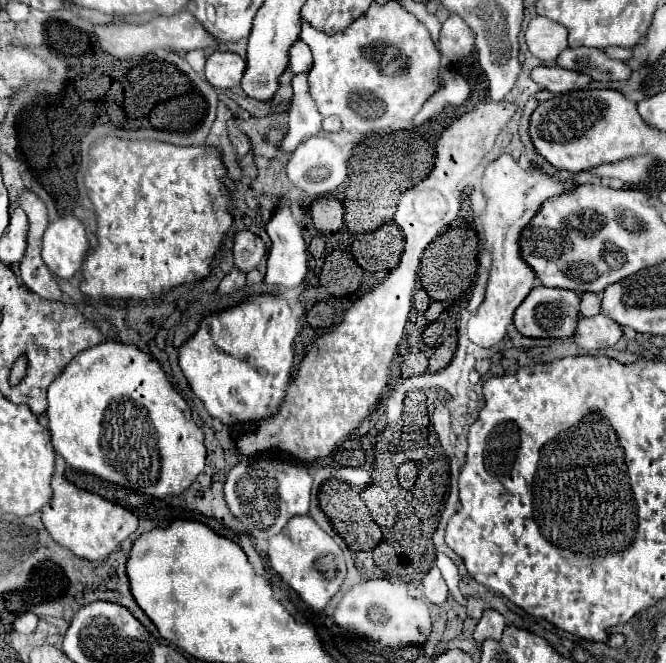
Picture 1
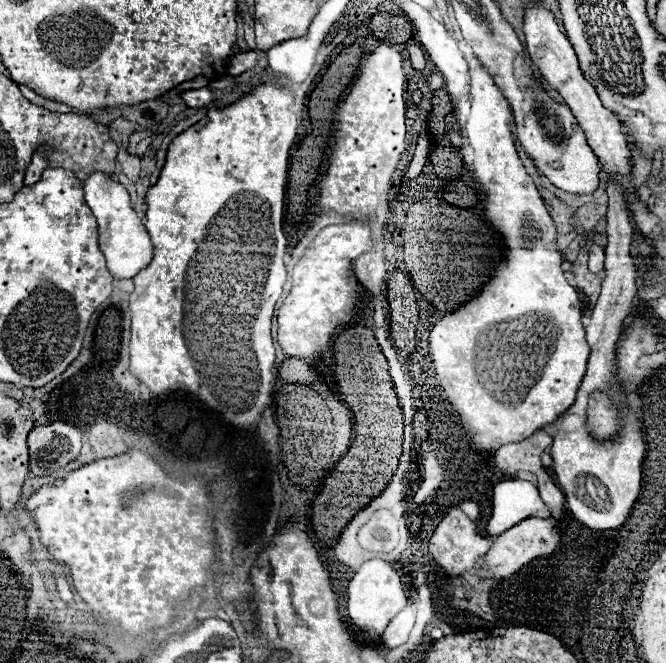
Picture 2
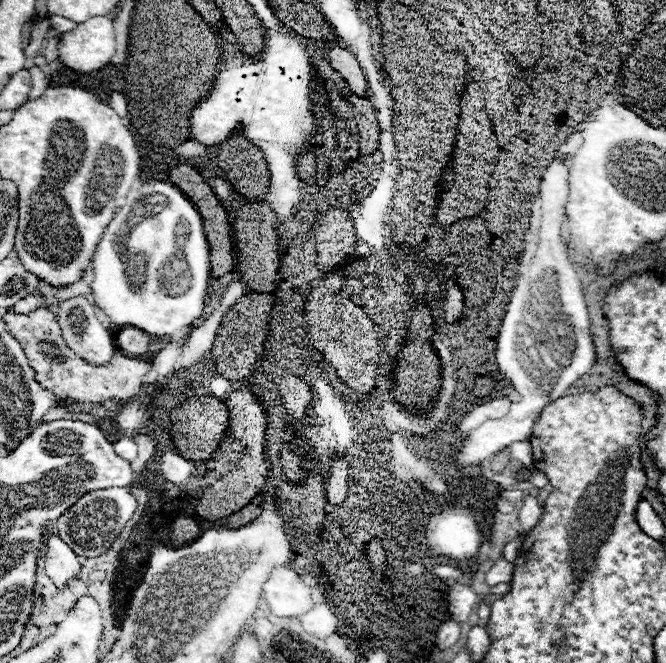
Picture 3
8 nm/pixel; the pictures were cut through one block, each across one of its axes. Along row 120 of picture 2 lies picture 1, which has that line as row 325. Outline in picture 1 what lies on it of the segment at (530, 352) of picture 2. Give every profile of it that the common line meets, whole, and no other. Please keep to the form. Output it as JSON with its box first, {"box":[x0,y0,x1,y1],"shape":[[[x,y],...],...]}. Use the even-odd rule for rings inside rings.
{"box":[468,154,576,348],"shape":[[[504,154],[496,160],[496,164],[490,164],[484,172],[482,190],[486,194],[486,210],[482,214],[484,224],[484,236],[486,246],[492,250],[492,272],[486,288],[486,298],[476,310],[476,314],[468,320],[468,338],[482,346],[490,348],[496,346],[508,332],[508,326],[512,324],[514,310],[520,306],[520,302],[528,296],[528,292],[536,286],[536,276],[530,270],[530,266],[520,258],[520,232],[524,226],[532,220],[532,216],[538,212],[540,204],[554,196],[562,194],[576,186],[574,180],[554,180],[546,176],[540,170],[524,168],[522,162],[514,160],[510,154]]]}

